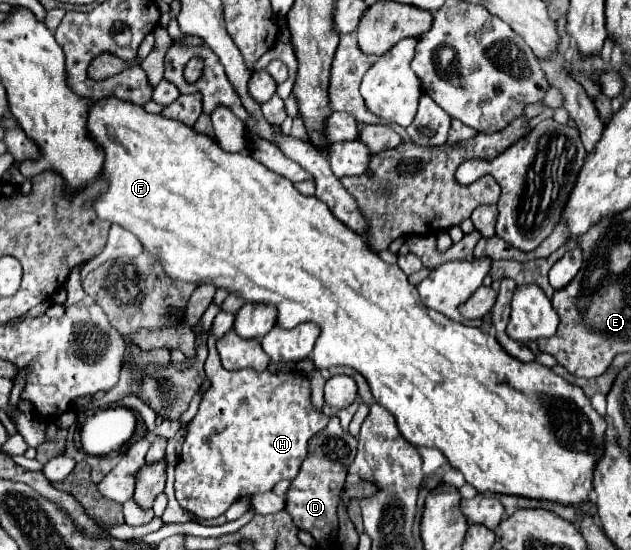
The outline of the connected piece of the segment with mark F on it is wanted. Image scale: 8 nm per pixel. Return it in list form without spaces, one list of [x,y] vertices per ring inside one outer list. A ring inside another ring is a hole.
[[[108,101],[94,103],[90,107],[90,117],[88,117],[88,129],[92,139],[104,147],[106,151],[106,163],[100,179],[108,181],[108,193],[104,193],[96,203],[94,209],[100,219],[116,223],[124,229],[130,229],[140,243],[144,245],[146,251],[156,255],[160,263],[164,265],[164,271],[172,279],[180,281],[190,281],[196,285],[202,283],[212,283],[216,287],[226,287],[230,293],[240,293],[248,303],[250,301],[262,301],[262,303],[272,303],[278,309],[278,325],[284,329],[292,329],[298,323],[304,321],[314,321],[320,325],[322,333],[314,345],[312,351],[312,361],[316,369],[328,369],[332,365],[348,365],[354,367],[364,375],[368,381],[372,395],[376,403],[380,403],[384,409],[388,409],[398,423],[398,429],[402,437],[412,443],[414,447],[434,447],[444,453],[448,463],[458,469],[466,483],[470,483],[478,493],[500,493],[500,495],[516,495],[516,497],[528,497],[528,499],[544,499],[552,503],[562,503],[562,505],[580,505],[590,501],[590,491],[592,491],[592,475],[596,469],[596,463],[600,461],[604,453],[604,443],[606,443],[606,429],[608,423],[602,415],[598,415],[590,399],[584,395],[584,391],[576,385],[570,385],[562,377],[558,377],[552,369],[540,365],[540,363],[524,363],[508,355],[498,339],[492,333],[484,333],[478,327],[448,321],[448,317],[430,311],[424,307],[420,301],[420,295],[414,285],[408,283],[406,273],[398,265],[388,265],[384,263],[368,245],[362,241],[362,237],[354,231],[350,231],[344,223],[336,221],[332,217],[328,205],[316,197],[304,197],[300,195],[292,181],[266,169],[262,163],[258,163],[250,153],[226,153],[222,151],[214,139],[196,133],[194,129],[188,129],[186,125],[180,125],[178,121],[168,121],[160,115],[150,115],[146,113],[140,105],[132,105],[130,101]]]

